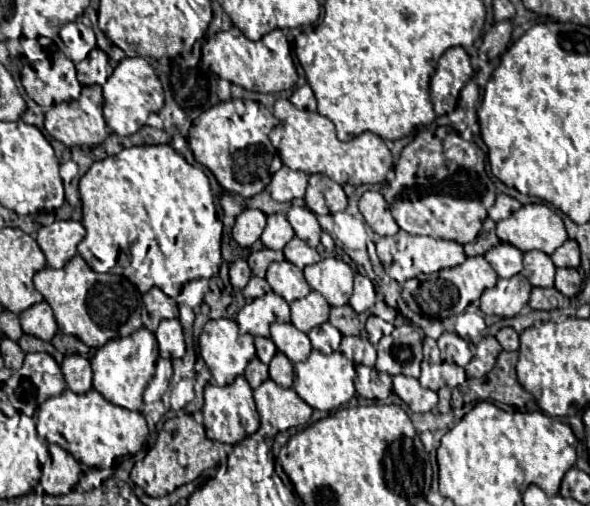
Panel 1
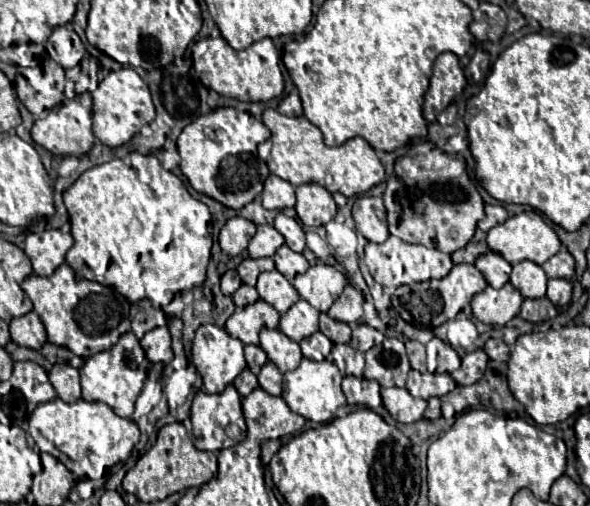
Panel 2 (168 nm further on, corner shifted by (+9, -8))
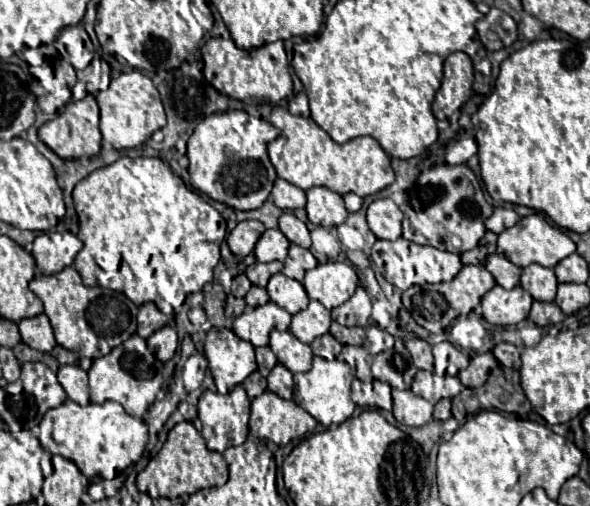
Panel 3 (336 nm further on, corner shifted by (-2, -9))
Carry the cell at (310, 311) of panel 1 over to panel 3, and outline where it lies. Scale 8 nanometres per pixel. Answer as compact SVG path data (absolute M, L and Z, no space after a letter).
M310 301L306 309L292 315L290 333L296 335L302 343L312 343L316 337L328 333L330 323L332 323L330 311L322 303Z

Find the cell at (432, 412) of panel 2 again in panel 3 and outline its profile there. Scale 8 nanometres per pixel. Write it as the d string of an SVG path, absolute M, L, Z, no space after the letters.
M443 398L436 403L434 407L434 419L440 419L440 421L446 421L452 417L451 413L451 399Z

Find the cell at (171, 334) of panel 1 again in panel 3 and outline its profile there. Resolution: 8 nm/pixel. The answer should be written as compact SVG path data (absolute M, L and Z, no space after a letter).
M166 325L164 329L158 329L156 333L152 333L152 337L148 339L148 347L152 349L152 353L160 359L160 361L170 361L176 353L178 347L178 335L176 329Z

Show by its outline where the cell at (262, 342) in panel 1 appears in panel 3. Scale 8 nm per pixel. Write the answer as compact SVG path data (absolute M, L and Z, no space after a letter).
M256 347L256 361L258 361L258 371L262 373L262 377L268 377L272 367L278 363L270 347Z

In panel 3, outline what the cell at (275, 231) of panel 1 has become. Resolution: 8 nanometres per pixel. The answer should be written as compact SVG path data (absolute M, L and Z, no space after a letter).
M266 229L260 237L260 241L256 243L256 259L258 261L284 261L288 255L288 247L290 241L286 239L286 235L280 229Z

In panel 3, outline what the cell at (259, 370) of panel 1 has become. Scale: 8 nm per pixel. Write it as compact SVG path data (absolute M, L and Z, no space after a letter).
M254 371L252 375L248 375L242 385L244 385L244 389L246 389L246 393L248 393L250 399L254 399L254 397L258 397L258 395L262 395L266 391L266 379L258 371Z

